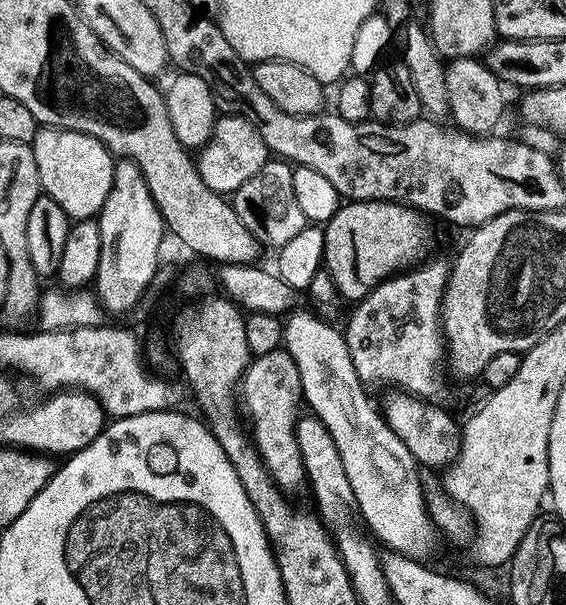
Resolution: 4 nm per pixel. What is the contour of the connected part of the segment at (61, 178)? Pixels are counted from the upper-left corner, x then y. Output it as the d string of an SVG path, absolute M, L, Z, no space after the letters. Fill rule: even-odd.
M40 128L34 142L30 143L30 147L37 160L37 172L39 173L39 185L42 193L47 194L53 200L57 200L57 204L61 204L61 208L66 212L68 219L95 218L102 210L113 184L116 159L111 151L105 149L93 136L54 128Z

